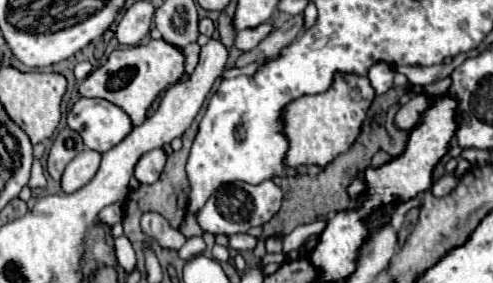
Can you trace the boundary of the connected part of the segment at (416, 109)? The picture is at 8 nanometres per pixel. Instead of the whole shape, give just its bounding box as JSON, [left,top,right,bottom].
[394,92,430,130]

